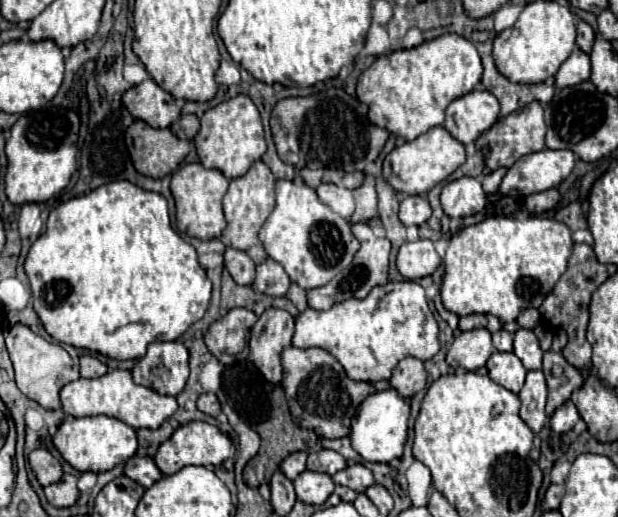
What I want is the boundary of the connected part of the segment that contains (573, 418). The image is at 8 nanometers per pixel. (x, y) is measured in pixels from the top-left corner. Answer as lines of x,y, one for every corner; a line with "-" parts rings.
567,401
563,403
551,417
551,429
555,433
565,433
565,431
571,431
573,425
579,421
579,411
577,407
573,405
573,401

